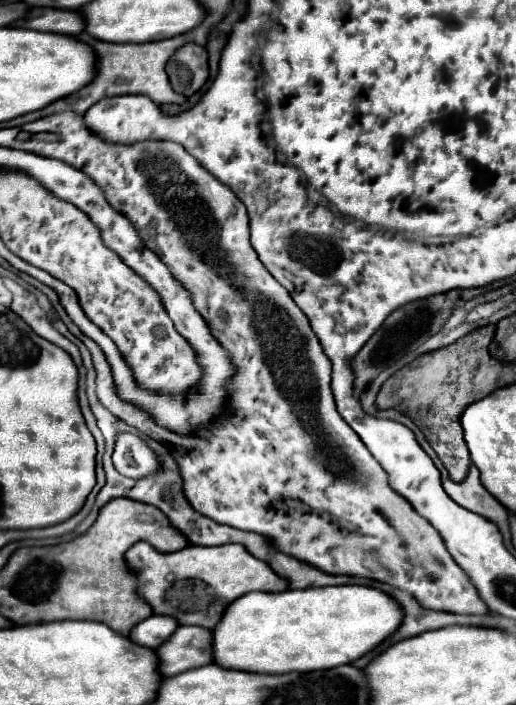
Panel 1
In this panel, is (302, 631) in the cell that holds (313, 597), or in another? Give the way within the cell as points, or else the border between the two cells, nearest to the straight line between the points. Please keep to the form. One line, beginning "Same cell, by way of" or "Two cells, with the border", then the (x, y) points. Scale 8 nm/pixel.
Same cell, by way of (313, 620)

